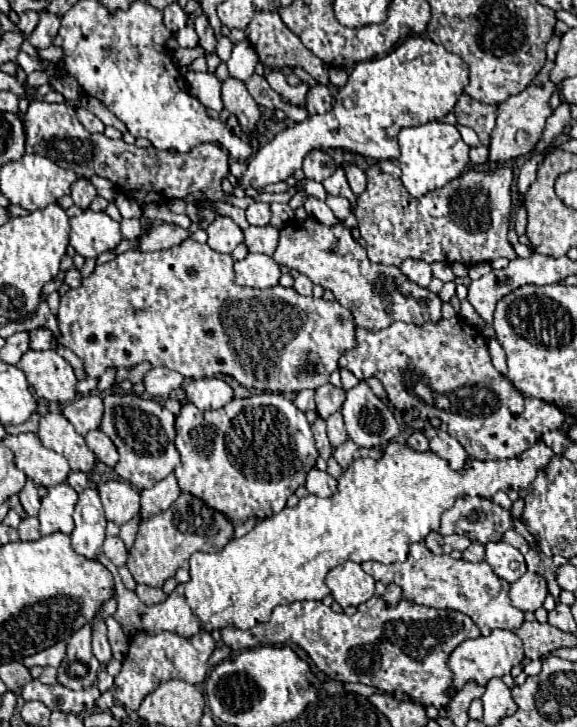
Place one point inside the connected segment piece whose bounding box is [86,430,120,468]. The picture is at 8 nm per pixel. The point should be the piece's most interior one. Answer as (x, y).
(98, 442)

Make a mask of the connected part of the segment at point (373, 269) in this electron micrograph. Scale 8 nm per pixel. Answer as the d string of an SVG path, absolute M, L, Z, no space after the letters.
M308 216L306 220L284 226L280 230L280 244L274 252L274 260L280 266L296 268L314 284L330 290L336 300L354 314L356 326L368 332L388 328L396 320L424 324L438 322L442 318L442 300L438 298L438 294L412 284L412 280L408 280L408 276L404 276L398 266L372 264L366 256L366 250L352 238L350 228L344 222L324 226L316 218Z

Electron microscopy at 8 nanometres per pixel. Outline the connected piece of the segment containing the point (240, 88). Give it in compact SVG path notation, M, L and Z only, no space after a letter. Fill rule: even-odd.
M226 78L222 82L222 102L224 108L234 114L246 134L250 134L260 118L260 108L254 102L254 98L248 94L242 80Z

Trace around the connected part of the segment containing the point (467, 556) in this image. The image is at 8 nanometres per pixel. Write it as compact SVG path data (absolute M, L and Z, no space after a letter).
M472 542L472 544L464 550L462 558L464 558L466 562L480 562L480 560L484 560L484 546L482 546L480 542Z

